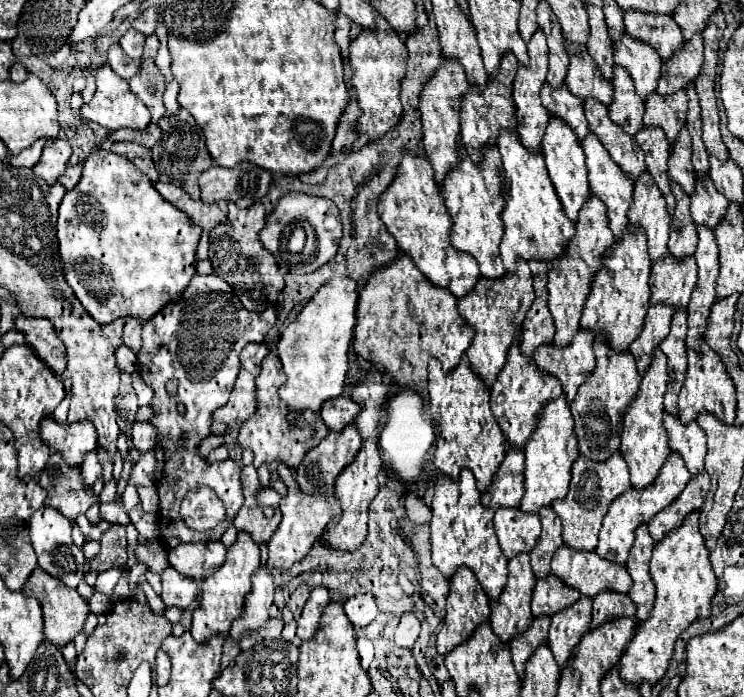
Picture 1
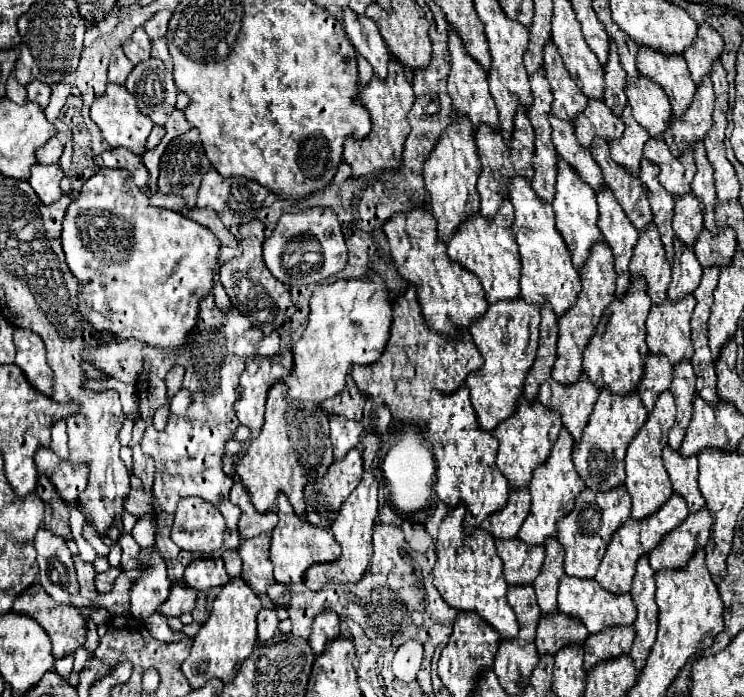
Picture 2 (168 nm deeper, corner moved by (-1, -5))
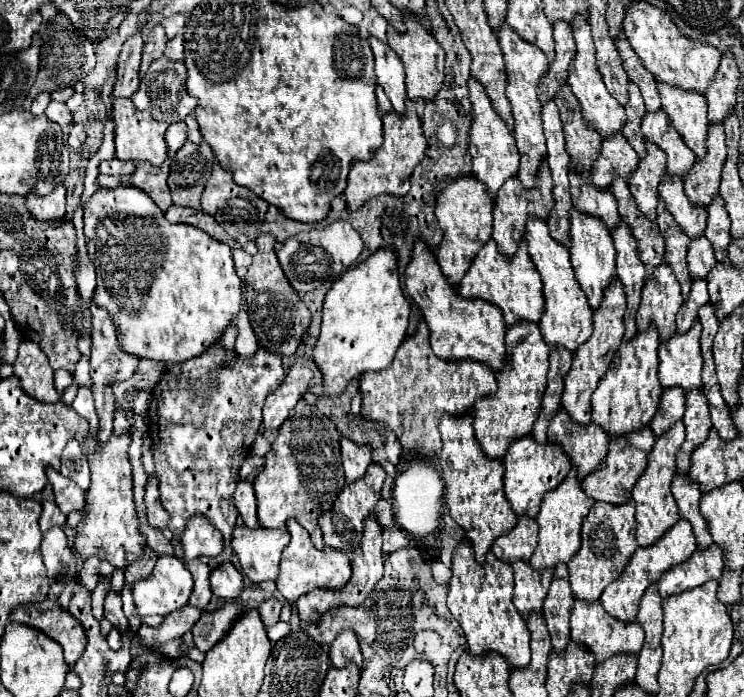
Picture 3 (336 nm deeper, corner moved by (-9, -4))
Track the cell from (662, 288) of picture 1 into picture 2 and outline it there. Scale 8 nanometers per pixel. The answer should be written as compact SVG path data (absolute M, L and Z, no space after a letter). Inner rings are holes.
M693 294L679 300L653 304L647 316L647 346L651 352L669 356L671 364L689 360L693 354L689 320L695 308Z

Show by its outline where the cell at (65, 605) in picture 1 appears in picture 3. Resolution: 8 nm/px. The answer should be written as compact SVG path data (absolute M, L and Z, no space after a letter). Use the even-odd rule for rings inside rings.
M47 599L45 603L29 603L17 607L11 617L11 623L21 623L43 631L47 637L57 641L63 647L65 661L69 665L77 663L85 651L85 631L67 611L61 611L57 601Z

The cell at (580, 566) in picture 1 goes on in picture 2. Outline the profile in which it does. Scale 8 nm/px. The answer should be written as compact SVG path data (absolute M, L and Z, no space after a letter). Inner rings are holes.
M563 574L559 580L559 610L569 616L579 618L591 634L615 624L633 624L637 616L637 608L629 592L617 596L605 590L595 578L575 578L569 574Z

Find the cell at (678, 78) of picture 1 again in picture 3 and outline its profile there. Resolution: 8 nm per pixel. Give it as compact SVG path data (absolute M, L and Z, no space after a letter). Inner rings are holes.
M723 125L709 127L707 139L707 155L701 163L695 161L693 171L689 171L689 179L685 179L685 195L691 203L709 207L711 201L719 195L721 169L725 163L725 133Z

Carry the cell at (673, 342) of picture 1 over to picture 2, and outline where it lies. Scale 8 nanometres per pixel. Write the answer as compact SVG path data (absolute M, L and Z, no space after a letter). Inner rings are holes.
M689 360L677 362L673 368L673 382L669 388L675 396L677 406L677 418L675 424L669 430L669 446L679 448L681 440L685 436L685 428L689 426L689 420L693 416L693 392L695 392L695 372Z

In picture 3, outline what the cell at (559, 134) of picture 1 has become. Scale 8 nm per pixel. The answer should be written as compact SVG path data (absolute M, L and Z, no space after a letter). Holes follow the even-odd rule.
M571 209L571 265L575 271L575 279L587 295L589 307L599 309L607 287L617 277L615 273L615 247L609 231L605 231L605 223L597 223L597 219L585 219L585 215L577 215Z

